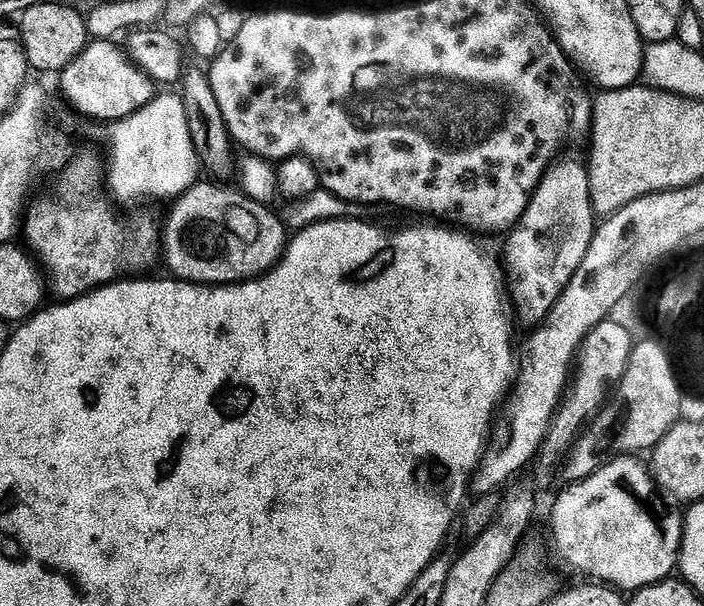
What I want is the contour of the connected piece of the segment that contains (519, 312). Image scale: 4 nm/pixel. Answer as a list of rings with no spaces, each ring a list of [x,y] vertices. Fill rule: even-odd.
[[[565,169],[547,171],[529,201],[528,223],[531,230],[520,226],[507,237],[508,245],[504,248],[504,268],[508,271],[506,296],[511,307],[512,304],[516,307],[516,316],[522,323],[538,326],[544,309],[559,300],[578,266],[582,266],[586,252],[585,247],[577,248],[574,244],[574,225],[583,225],[583,215],[588,212],[586,199],[587,185],[580,169],[571,173]],[[566,184],[574,190],[562,188]]]

